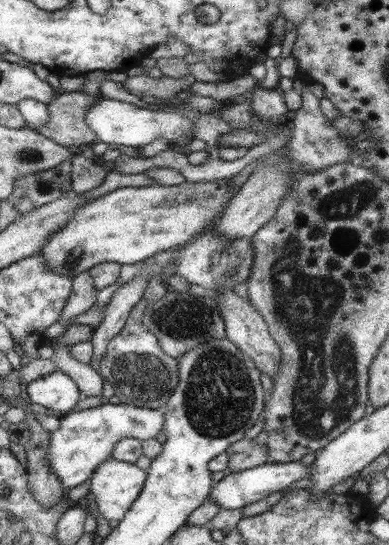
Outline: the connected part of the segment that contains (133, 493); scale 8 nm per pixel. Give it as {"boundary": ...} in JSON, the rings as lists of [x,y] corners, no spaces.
{"boundary":[[[113,457],[102,462],[90,478],[89,490],[95,496],[100,516],[121,522],[141,495],[147,477],[147,471],[135,464]]]}

